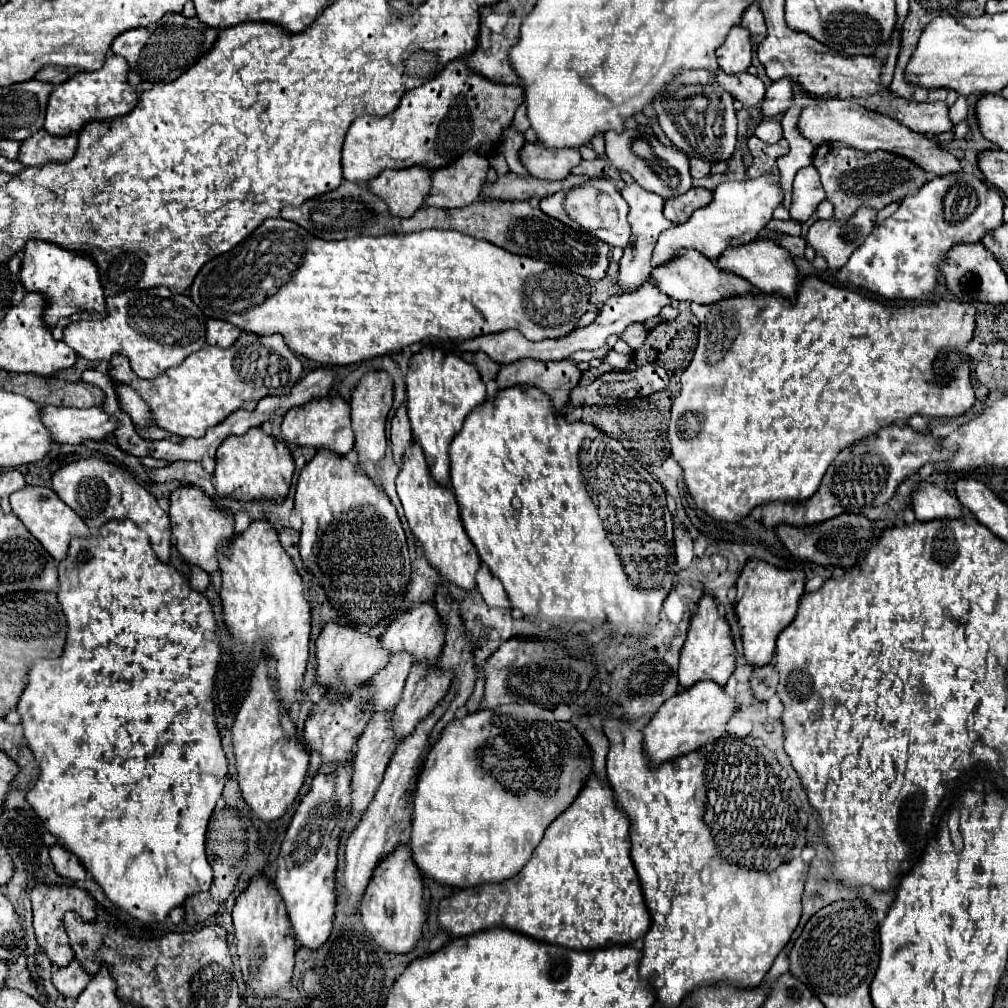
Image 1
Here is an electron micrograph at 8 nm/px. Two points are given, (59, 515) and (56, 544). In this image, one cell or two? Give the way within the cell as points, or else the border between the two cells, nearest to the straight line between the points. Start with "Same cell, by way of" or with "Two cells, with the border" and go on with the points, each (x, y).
Same cell, by way of (61, 531)

